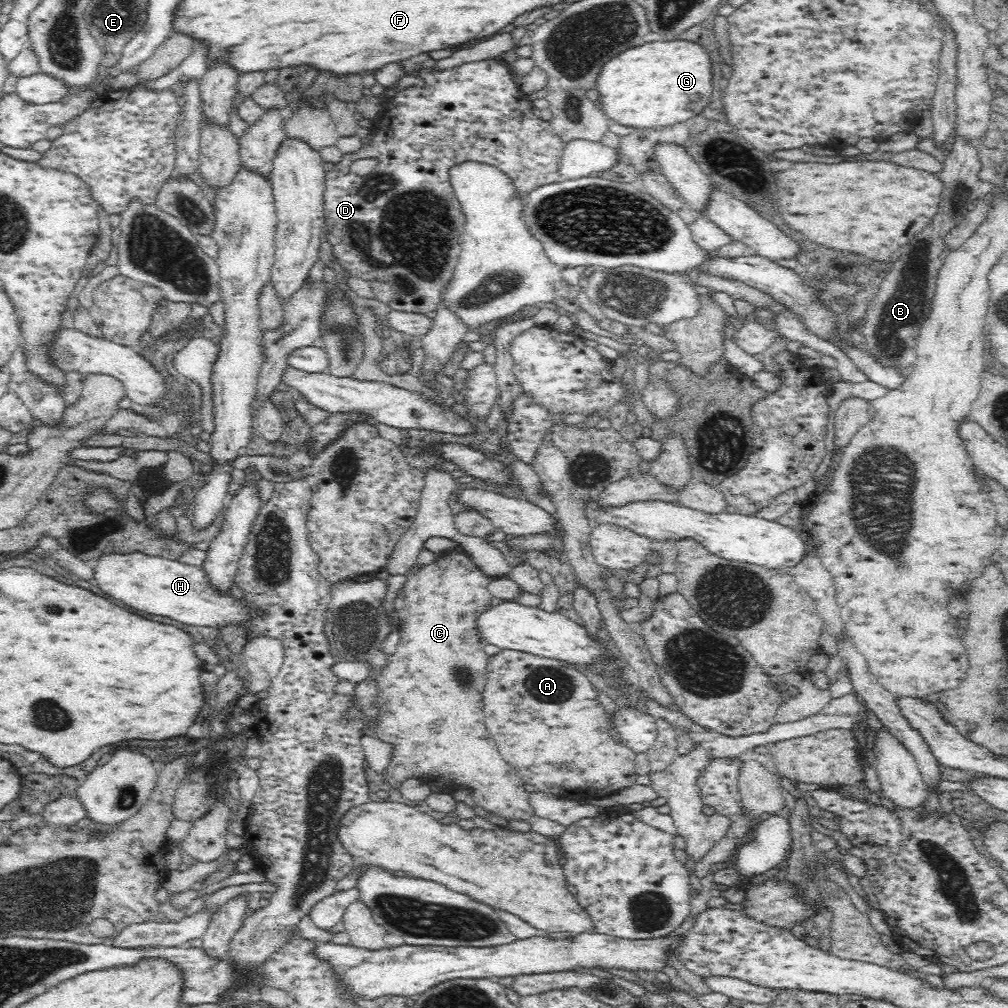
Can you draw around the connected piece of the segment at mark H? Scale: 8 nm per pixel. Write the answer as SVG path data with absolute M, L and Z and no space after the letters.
M126 551L126 554L110 552L100 554L90 563L92 580L106 596L120 600L122 604L148 612L174 618L184 624L200 624L222 628L242 620L242 608L229 598L209 587L202 569L181 561L166 560L160 556L148 556L141 551Z

